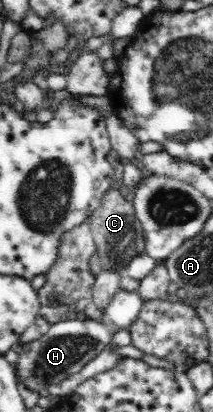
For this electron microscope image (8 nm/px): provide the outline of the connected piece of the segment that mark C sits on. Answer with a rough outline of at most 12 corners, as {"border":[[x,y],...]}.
{"border":[[108,189],[89,220],[103,270],[145,252],[132,201]]}

